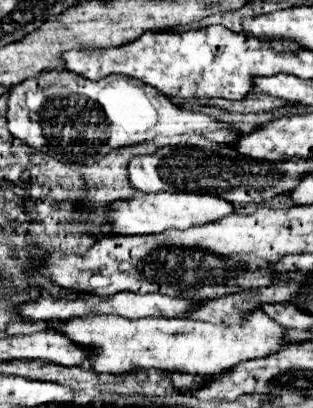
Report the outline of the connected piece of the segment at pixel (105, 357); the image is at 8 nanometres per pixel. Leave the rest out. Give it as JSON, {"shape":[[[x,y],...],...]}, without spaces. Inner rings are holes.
{"shape":[[[262,310],[252,312],[244,324],[226,326],[226,324],[208,324],[208,322],[196,322],[190,318],[140,318],[130,320],[122,316],[86,316],[86,318],[74,318],[68,322],[60,322],[54,326],[58,332],[66,334],[70,340],[88,346],[92,350],[90,354],[90,366],[96,372],[110,372],[110,374],[126,374],[142,368],[158,368],[166,372],[186,372],[186,374],[202,374],[202,376],[216,376],[222,372],[232,370],[238,362],[254,360],[254,358],[266,358],[286,346],[286,328],[274,322],[270,316],[266,316]]]}

